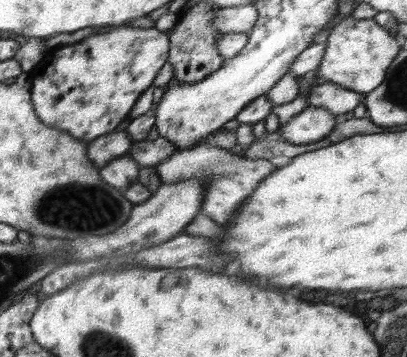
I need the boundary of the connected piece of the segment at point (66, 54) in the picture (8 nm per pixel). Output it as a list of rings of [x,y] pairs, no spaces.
[[[125,25],[105,34],[89,36],[71,46],[46,52],[29,72],[33,110],[43,124],[64,131],[71,137],[89,144],[99,136],[111,133],[129,116],[141,94],[153,85],[155,77],[168,60],[169,49],[170,37],[155,27],[141,28]]]

